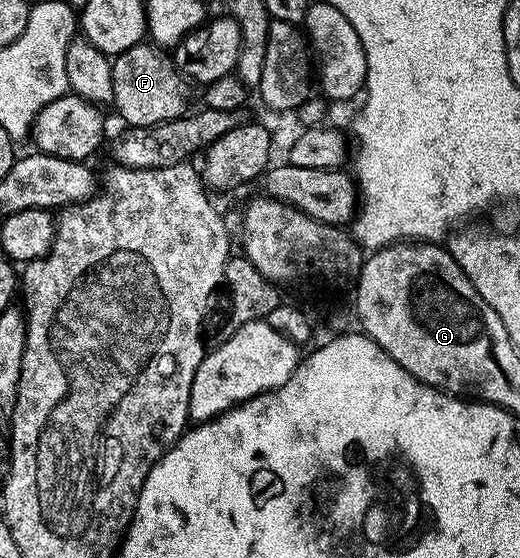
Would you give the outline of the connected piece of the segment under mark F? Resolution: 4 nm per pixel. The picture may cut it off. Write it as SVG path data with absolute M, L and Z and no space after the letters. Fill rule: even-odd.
M141 41L112 59L114 97L116 111L129 127L149 127L179 119L189 110L189 80L180 74L173 56L151 42Z

